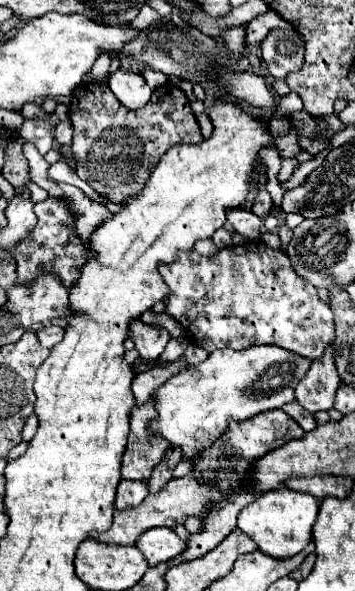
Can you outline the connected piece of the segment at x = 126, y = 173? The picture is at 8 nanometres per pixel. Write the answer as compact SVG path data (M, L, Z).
M170 82L154 90L154 106L140 110L118 104L106 84L82 84L72 94L68 116L74 126L72 156L76 160L76 174L110 202L122 202L138 194L170 146L182 140L192 144L202 140L186 94Z

